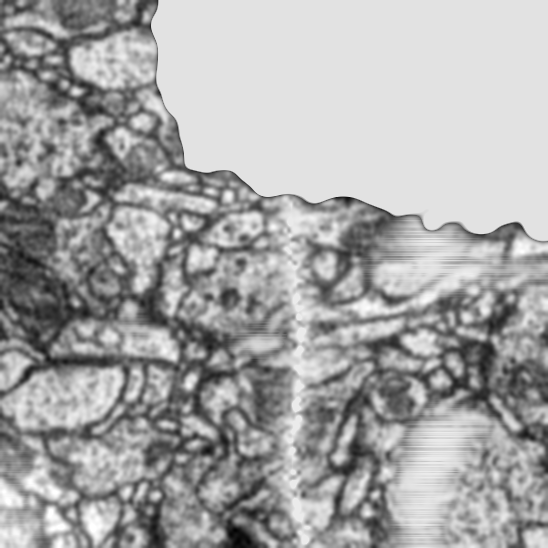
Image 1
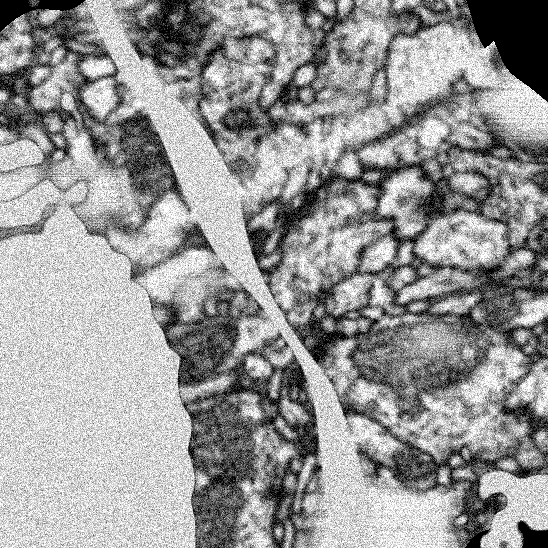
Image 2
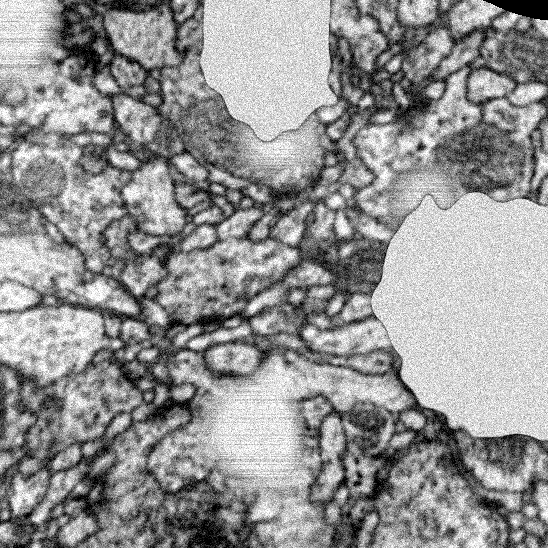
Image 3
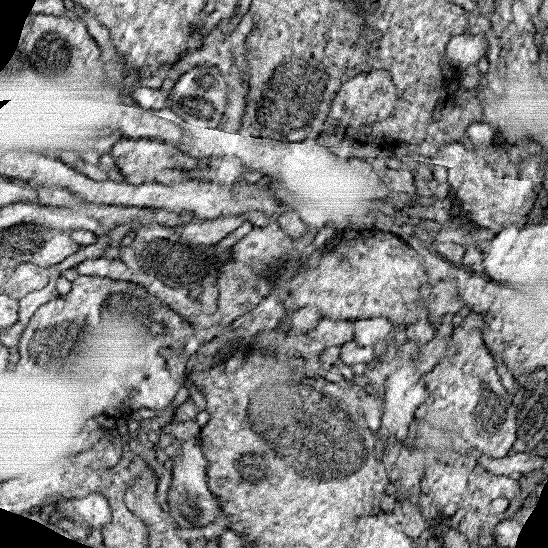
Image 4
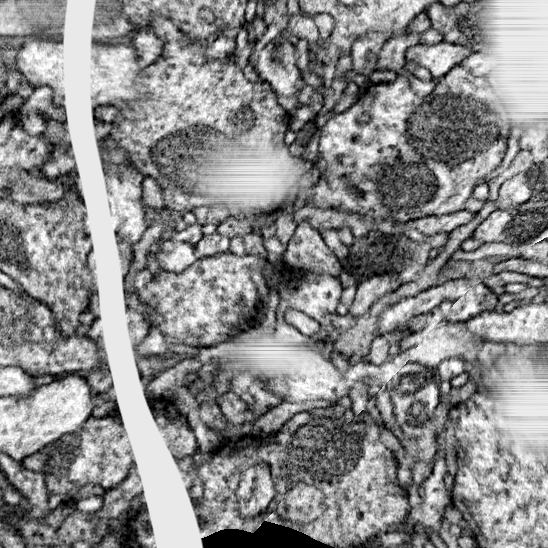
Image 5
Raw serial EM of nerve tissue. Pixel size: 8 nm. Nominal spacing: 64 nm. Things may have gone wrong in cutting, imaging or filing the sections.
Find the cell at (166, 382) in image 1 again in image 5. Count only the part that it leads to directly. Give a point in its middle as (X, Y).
(151, 367)

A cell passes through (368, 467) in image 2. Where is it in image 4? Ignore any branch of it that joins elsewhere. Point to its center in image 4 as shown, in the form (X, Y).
(169, 443)

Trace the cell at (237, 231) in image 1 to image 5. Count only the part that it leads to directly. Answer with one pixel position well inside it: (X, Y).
(212, 246)

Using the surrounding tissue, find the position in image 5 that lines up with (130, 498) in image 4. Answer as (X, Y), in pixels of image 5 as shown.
(326, 23)

